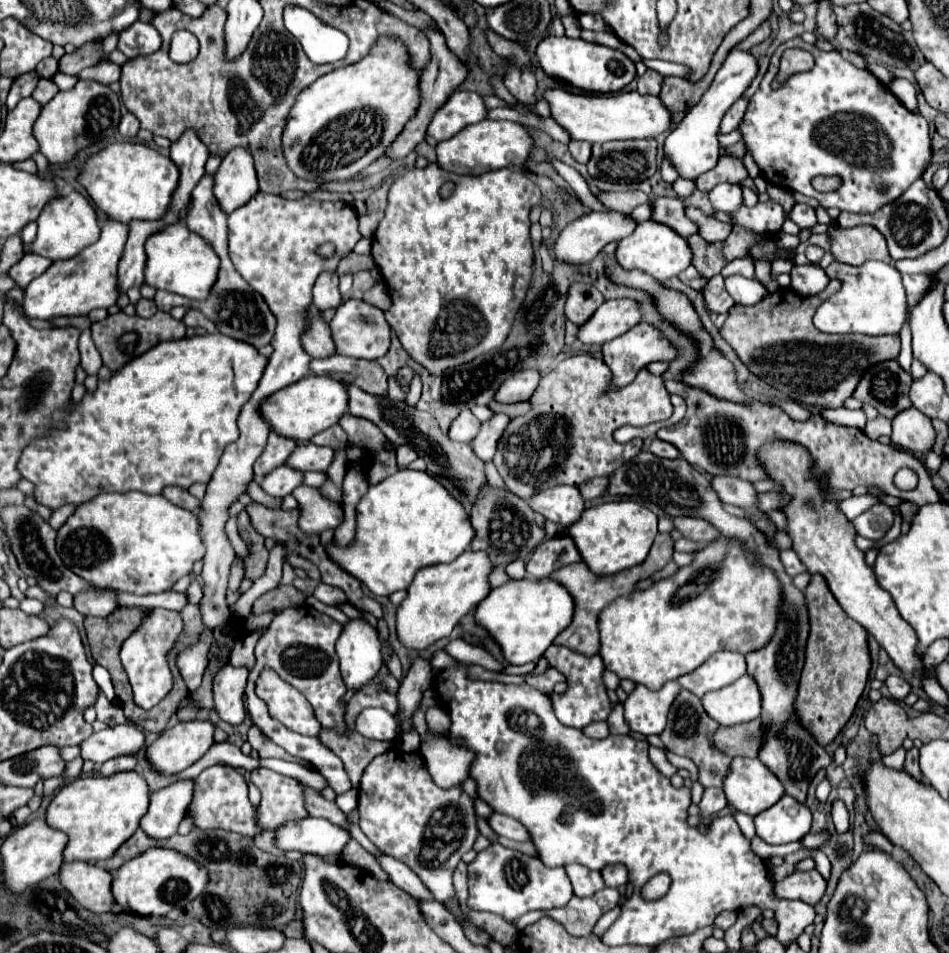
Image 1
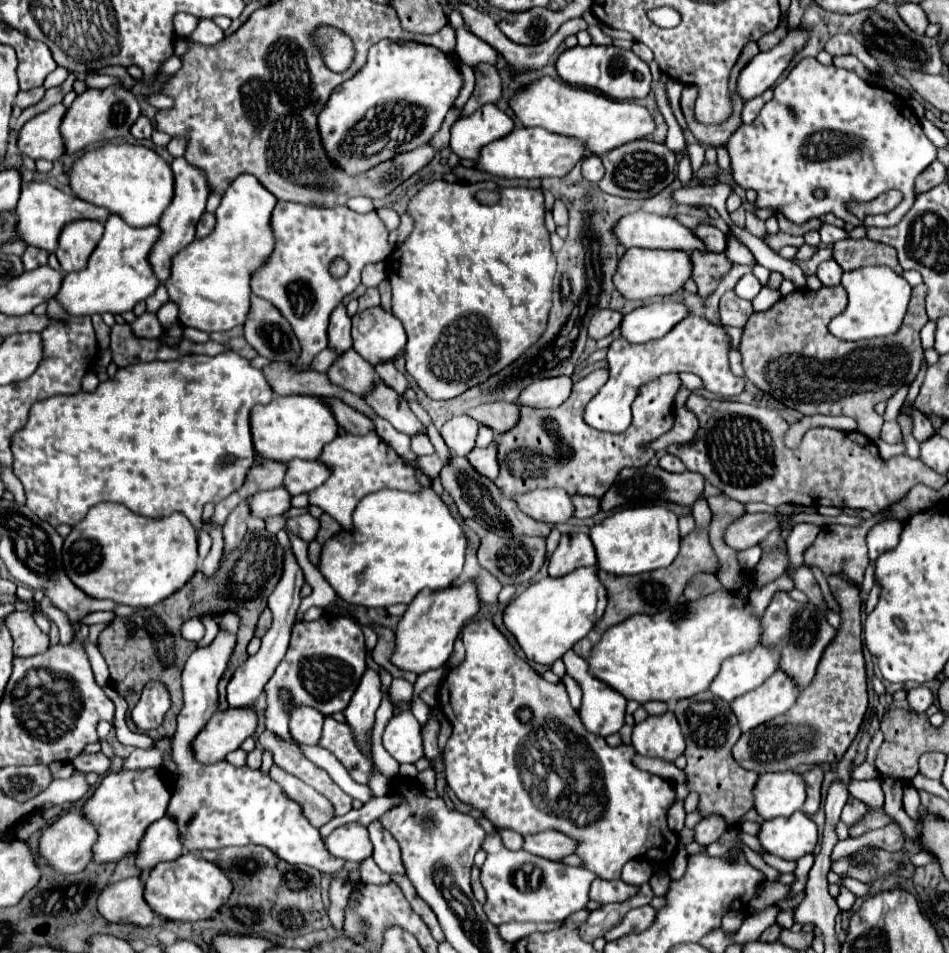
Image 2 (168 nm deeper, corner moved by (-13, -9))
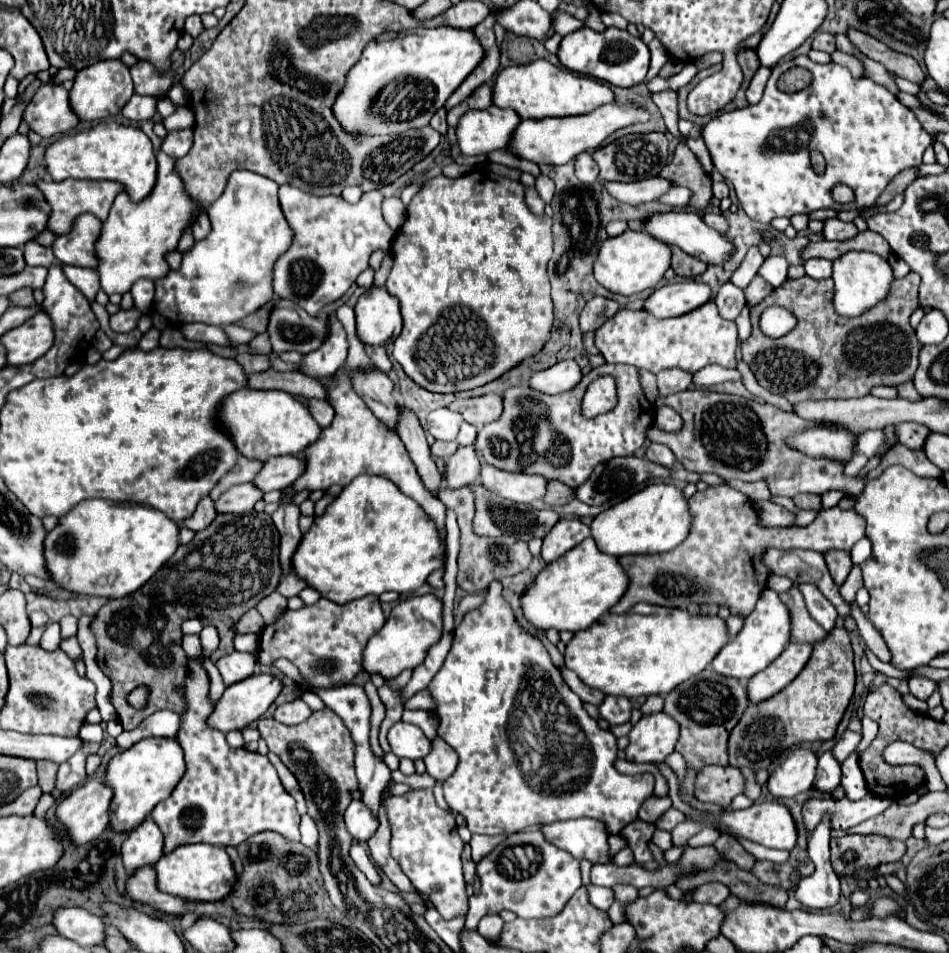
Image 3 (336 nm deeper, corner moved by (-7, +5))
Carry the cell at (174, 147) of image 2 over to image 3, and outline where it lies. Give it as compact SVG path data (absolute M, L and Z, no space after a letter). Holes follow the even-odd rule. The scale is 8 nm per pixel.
M178 108L172 116L164 118L164 128L168 132L176 132L176 130L186 130L194 126L194 114L190 108Z

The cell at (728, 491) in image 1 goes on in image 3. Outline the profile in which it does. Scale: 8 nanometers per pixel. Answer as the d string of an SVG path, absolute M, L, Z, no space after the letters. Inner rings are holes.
M798 584L798 588L804 594L804 600L806 600L806 606L808 606L808 612L812 614L812 618L826 632L830 632L834 628L834 622L838 616L836 608L826 600L826 596L814 584Z

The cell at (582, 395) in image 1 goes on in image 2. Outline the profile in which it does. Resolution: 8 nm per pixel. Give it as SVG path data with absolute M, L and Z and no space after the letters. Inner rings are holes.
M596 370L596 372L588 374L586 378L574 382L572 396L554 410L538 410L538 408L520 406L518 424L514 428L510 428L508 432L494 438L496 448L498 448L498 466L500 466L500 476L494 480L494 484L498 484L498 488L504 492L504 496L510 498L514 494L530 492L536 488L562 488L570 496L580 494L580 496L602 498L604 492L614 484L614 480L622 468L626 468L626 466L640 468L640 466L646 466L654 458L656 452L652 448L646 448L646 444L660 438L674 424L674 394L678 392L678 388L682 384L680 378L676 374L666 374L666 376L660 376L658 380L652 380L650 384L644 384L642 388L638 388L638 398L632 404L632 424L628 426L626 432L620 432L620 434L596 432L582 418L586 404L592 400L592 396L596 396L596 392L606 382L608 382L608 370ZM564 444L570 450L568 458L564 458L564 452L562 452Z

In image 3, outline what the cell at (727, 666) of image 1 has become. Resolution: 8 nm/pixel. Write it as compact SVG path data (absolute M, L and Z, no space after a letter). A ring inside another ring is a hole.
M768 588L768 590L762 592L762 596L756 602L754 610L746 616L744 628L712 660L712 668L718 674L724 674L728 678L748 680L756 672L764 670L772 660L776 660L780 656L780 652L784 650L784 644L788 642L788 636L790 636L788 608L778 600L778 594Z

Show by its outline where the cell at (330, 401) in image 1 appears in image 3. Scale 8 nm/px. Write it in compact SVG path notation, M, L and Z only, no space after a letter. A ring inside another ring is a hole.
M236 390L236 394L224 398L220 406L220 424L232 432L232 440L240 454L262 462L278 454L300 454L304 446L316 442L322 432L308 406L282 390Z

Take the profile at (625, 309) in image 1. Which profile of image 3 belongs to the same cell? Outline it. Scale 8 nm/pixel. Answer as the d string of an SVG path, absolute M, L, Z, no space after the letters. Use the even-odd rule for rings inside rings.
M674 282L654 290L642 310L654 318L682 316L710 300L710 288L700 282Z

